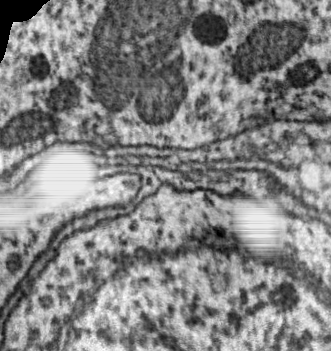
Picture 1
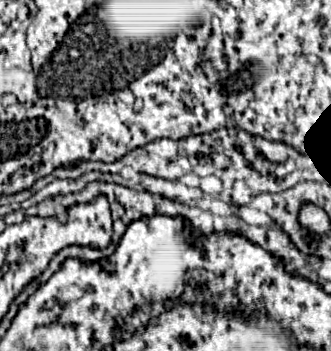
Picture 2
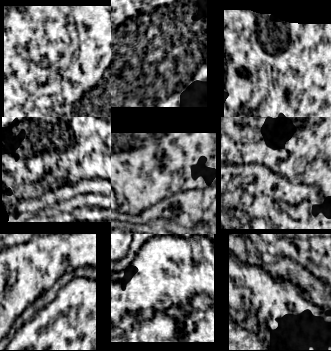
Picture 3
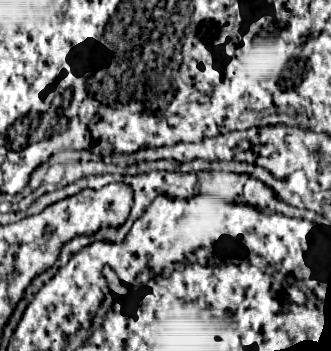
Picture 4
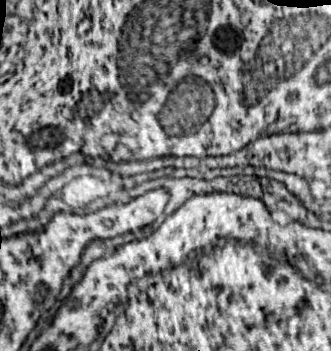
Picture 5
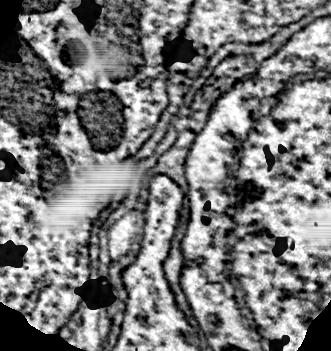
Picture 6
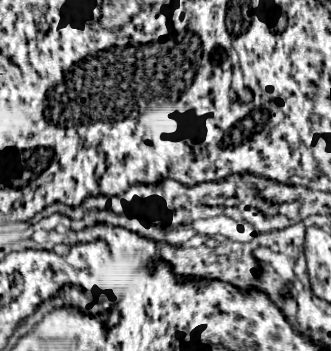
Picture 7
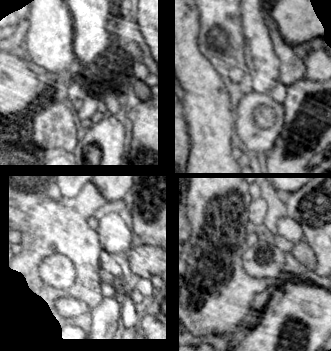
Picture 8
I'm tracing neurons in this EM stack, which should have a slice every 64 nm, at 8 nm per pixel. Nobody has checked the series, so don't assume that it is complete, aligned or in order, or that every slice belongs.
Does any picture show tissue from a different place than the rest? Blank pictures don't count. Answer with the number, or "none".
8

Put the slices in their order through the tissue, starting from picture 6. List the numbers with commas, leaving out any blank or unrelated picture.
6, 5, 1, 4, 3, 2, 7

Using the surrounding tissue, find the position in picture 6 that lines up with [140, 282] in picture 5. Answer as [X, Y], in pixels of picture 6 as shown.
[234, 252]

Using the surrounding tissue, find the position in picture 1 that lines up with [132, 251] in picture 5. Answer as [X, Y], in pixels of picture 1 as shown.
[105, 220]

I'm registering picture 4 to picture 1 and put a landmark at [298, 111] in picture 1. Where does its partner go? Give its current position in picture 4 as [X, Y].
[292, 111]

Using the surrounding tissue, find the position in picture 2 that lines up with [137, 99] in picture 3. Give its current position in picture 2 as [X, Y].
[119, 72]

